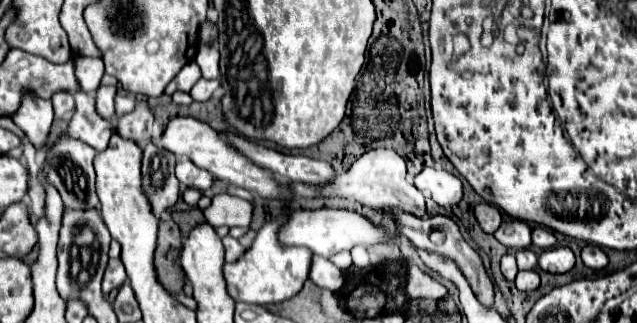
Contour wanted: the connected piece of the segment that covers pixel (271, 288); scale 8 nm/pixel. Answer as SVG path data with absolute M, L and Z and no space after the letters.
M274 217L268 223L264 223L258 229L258 235L250 249L236 261L224 265L224 279L228 295L234 301L254 303L254 305L270 305L286 301L288 297L294 297L304 281L308 279L308 269L312 263L312 251L304 247L288 247L280 245L278 229L284 223L284 217Z

